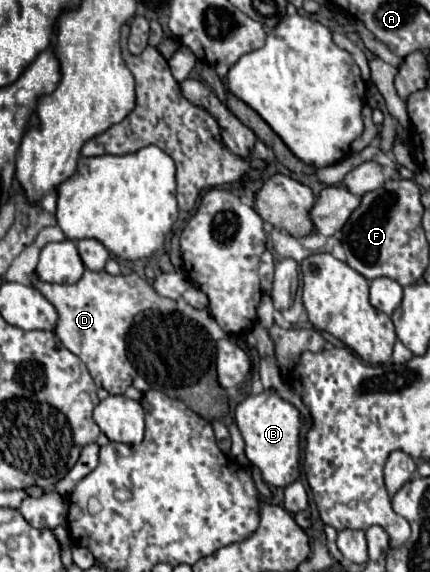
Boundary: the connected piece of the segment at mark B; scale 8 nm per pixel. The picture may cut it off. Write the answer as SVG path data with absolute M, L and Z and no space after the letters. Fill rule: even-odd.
M266 390L258 396L250 396L236 406L236 426L246 438L246 456L260 468L264 482L272 486L288 486L300 476L300 414L282 400L274 390Z

